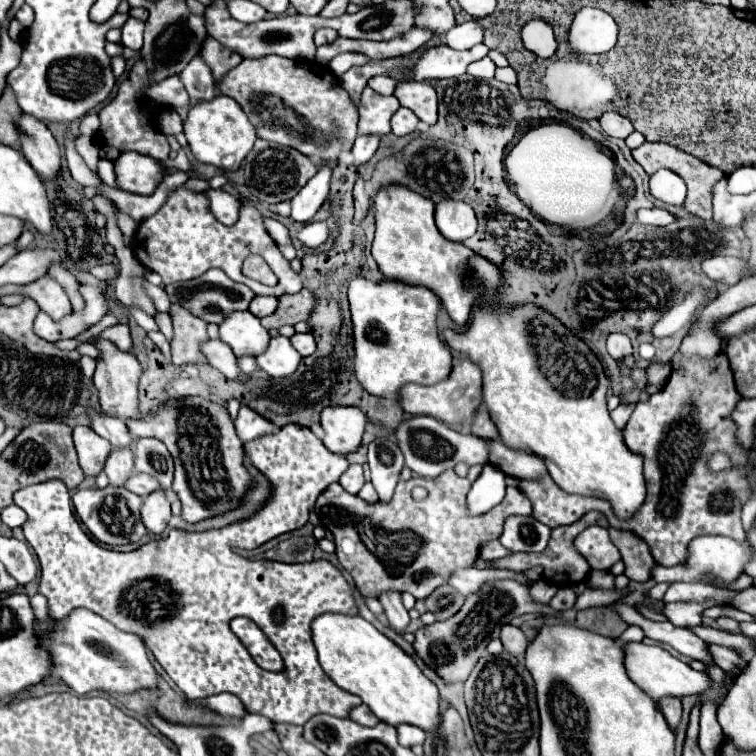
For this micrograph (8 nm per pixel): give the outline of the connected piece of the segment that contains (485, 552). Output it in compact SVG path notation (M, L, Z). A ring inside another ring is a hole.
M499 540L489 542L489 544L483 546L483 550L481 550L481 556L487 558L487 560L503 558L503 556L509 556L509 554L511 554L511 552L507 552L507 548L503 548L503 544L499 544Z

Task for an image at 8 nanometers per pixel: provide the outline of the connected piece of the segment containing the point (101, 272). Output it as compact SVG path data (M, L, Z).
M117 264L97 265L90 270L90 273L101 281L108 282L116 278L119 268Z

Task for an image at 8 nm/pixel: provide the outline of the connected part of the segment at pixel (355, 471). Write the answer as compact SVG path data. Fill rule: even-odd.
M351 464L351 466L347 468L347 472L341 476L339 484L341 484L341 486L347 490L347 492L351 492L351 494L357 494L357 492L361 490L361 486L365 484L365 478L363 478L363 468L361 468L361 464Z

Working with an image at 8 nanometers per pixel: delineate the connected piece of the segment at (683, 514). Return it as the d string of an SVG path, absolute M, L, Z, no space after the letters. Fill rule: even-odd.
M675 352L673 356L673 372L665 386L651 394L649 400L637 402L635 410L623 430L625 444L633 450L645 456L643 472L645 472L645 482L647 482L647 498L645 504L639 508L639 512L629 518L629 520L619 520L611 512L611 506L607 500L599 498L589 498L589 496L575 496L563 492L551 476L543 476L539 482L519 482L519 490L531 500L533 506L533 516L543 522L549 528L557 526L567 526L577 522L585 512L589 510L601 510L607 516L607 522L617 528L617 530L627 530L643 538L657 564L663 566L675 566L679 564L685 554L687 554L687 544L701 534L721 534L721 536L731 536L735 540L745 540L746 534L742 527L741 509L747 502L747 496L751 496L751 488L747 482L747 464L749 456L753 454L753 448L745 448L739 444L735 432L735 422L731 420L731 412L735 410L735 404L741 400L739 392L735 390L733 374L729 368L729 358L725 352L719 352L711 358L701 358L701 356L683 356L681 352ZM723 452L733 460L733 468L727 472L713 472L707 466L707 460L715 454Z

